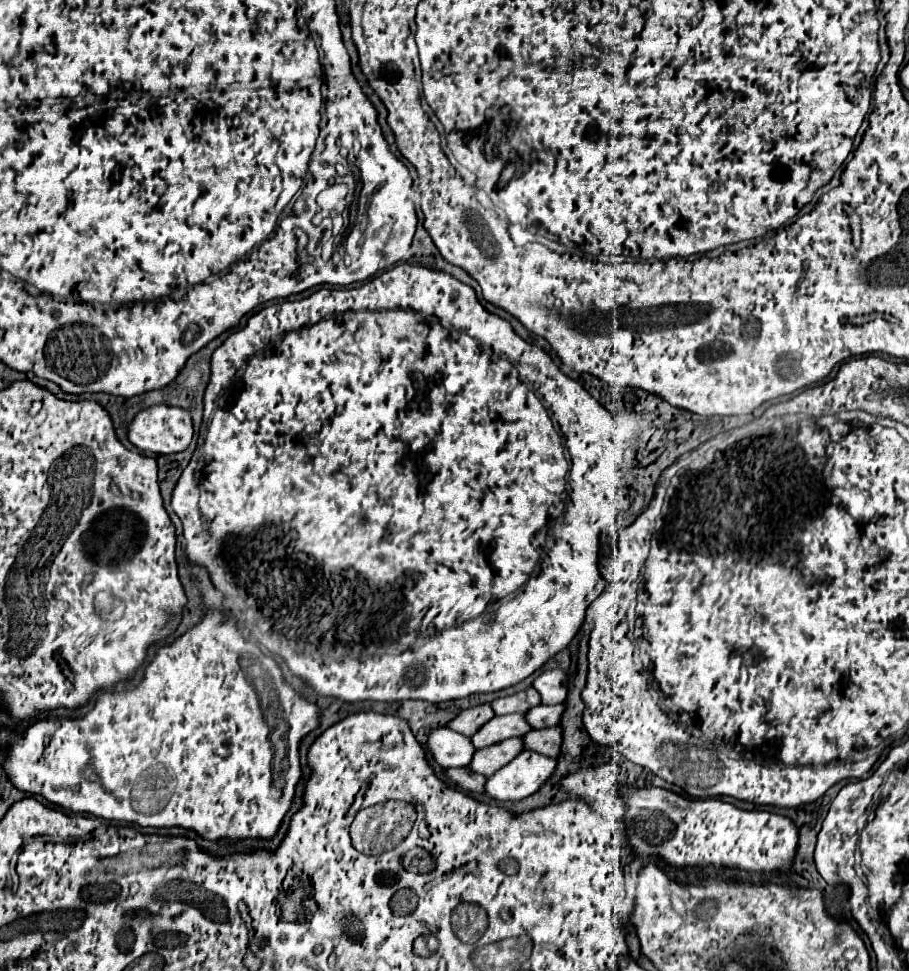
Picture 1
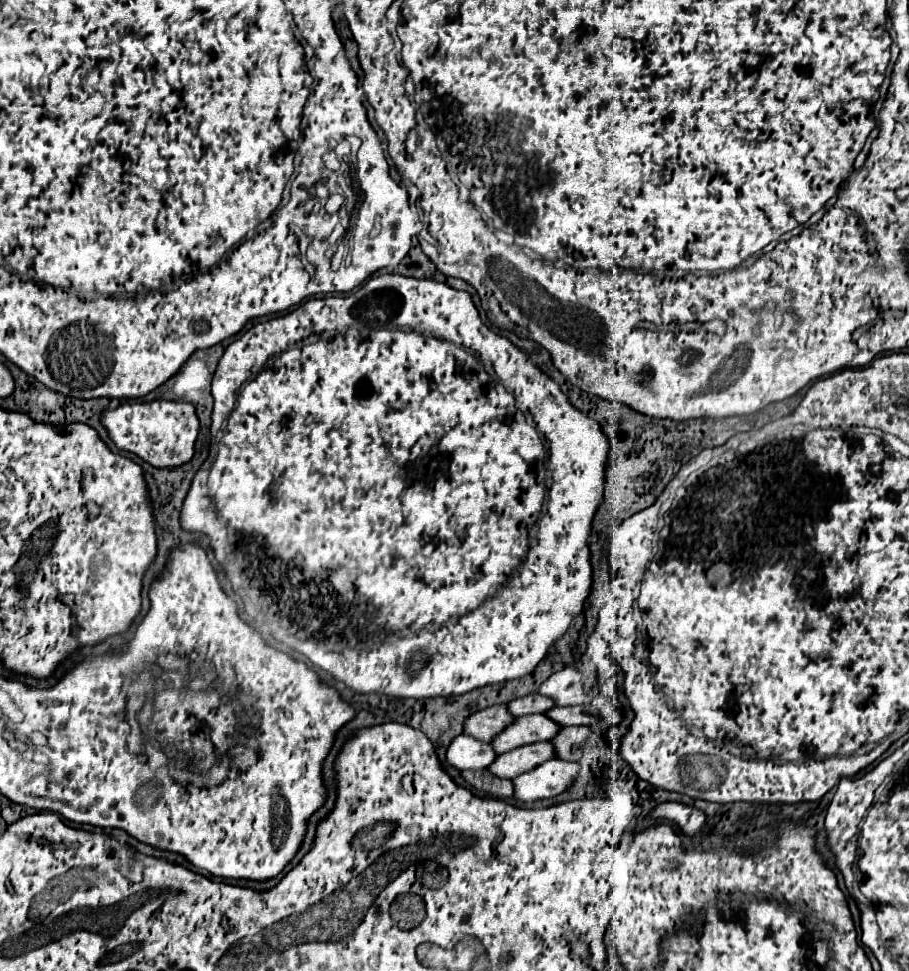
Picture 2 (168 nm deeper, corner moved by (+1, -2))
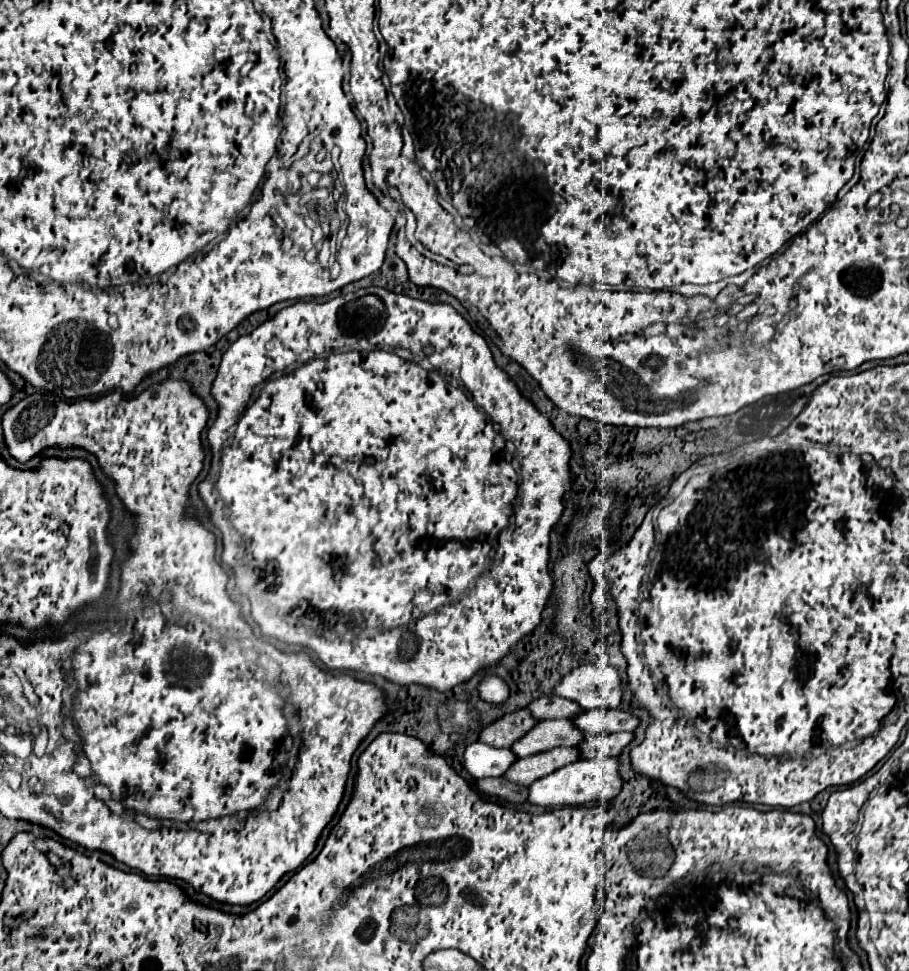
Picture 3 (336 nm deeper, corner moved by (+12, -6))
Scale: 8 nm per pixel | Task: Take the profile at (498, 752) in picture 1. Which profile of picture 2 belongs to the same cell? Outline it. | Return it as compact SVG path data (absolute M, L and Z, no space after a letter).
M539 742L539 744L527 744L523 748L513 748L511 752L505 752L501 756L497 756L493 760L493 764L489 764L489 772L493 776L501 776L501 778L513 778L519 776L523 772L527 772L529 768L535 768L539 764L543 764L545 760L551 760L555 756L551 742Z

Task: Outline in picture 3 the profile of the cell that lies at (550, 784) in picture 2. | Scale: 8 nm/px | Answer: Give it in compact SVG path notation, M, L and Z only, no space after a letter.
M594 758L594 760L578 760L576 764L568 764L530 786L528 802L538 806L582 806L588 802L610 802L622 790L620 762L616 758Z

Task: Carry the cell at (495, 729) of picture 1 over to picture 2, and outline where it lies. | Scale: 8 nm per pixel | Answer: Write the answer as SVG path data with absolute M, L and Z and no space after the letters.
M545 714L521 716L521 718L515 718L511 724L507 724L505 730L501 730L491 740L491 748L495 748L497 754L503 754L517 746L551 740L559 732L559 728L561 726L549 720Z

